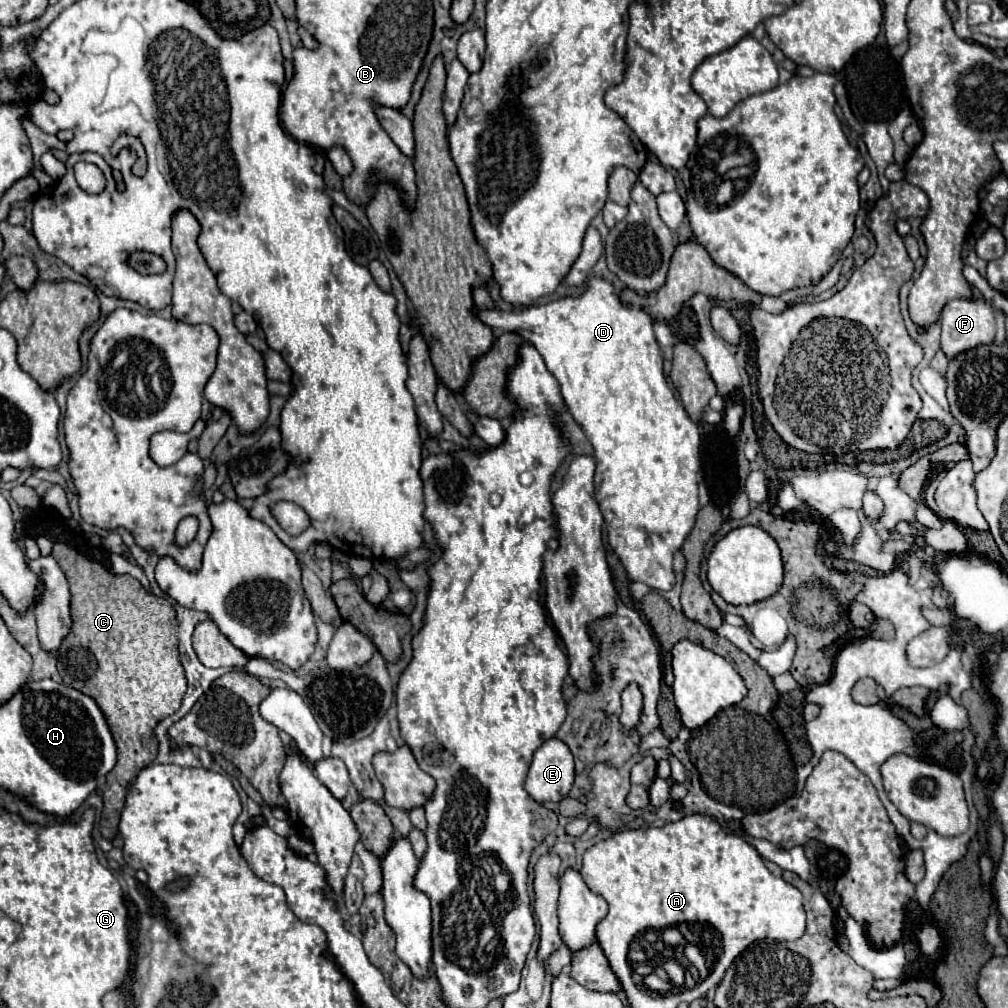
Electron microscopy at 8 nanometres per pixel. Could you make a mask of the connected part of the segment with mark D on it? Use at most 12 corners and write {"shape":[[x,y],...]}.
{"shape":[[613,282],[473,312],[537,348],[631,580],[675,586],[699,424]]}

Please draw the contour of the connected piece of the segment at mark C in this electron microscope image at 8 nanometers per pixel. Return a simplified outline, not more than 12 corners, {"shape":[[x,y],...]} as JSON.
{"shape":[[71,546],[57,650],[117,744],[99,830],[117,836],[155,726],[187,680],[175,610]]}

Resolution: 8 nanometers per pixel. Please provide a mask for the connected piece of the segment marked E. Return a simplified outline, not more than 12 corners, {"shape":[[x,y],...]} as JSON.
{"shape":[[553,736],[537,748],[525,790],[539,802],[569,794],[573,754]]}

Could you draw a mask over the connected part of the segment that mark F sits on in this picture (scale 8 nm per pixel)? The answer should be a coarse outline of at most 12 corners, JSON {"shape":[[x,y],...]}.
{"shape":[[951,300],[941,312],[947,358],[993,342],[991,304]]}

